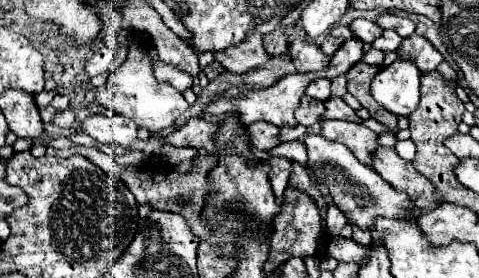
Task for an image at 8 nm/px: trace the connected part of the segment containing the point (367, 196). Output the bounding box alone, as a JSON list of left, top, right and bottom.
[304,135,414,231]

